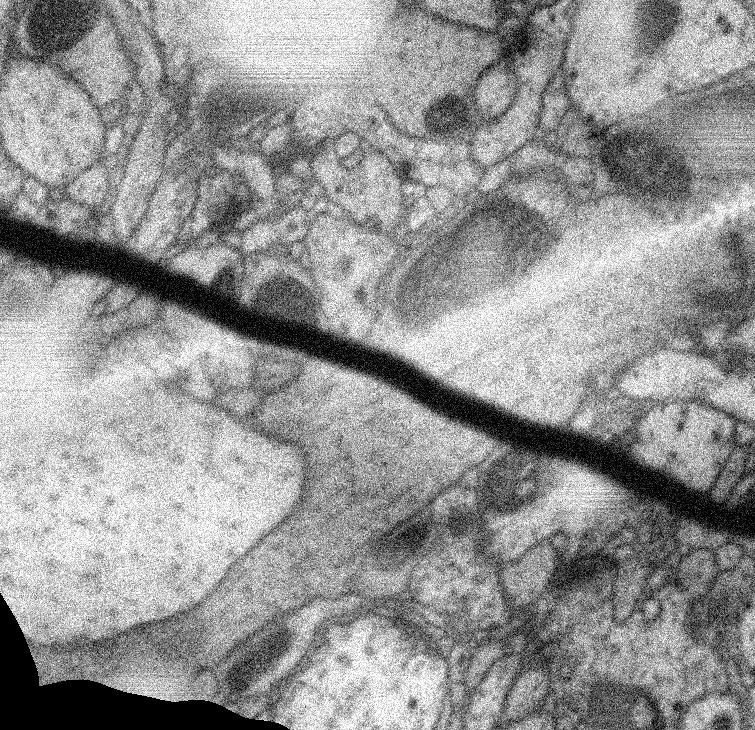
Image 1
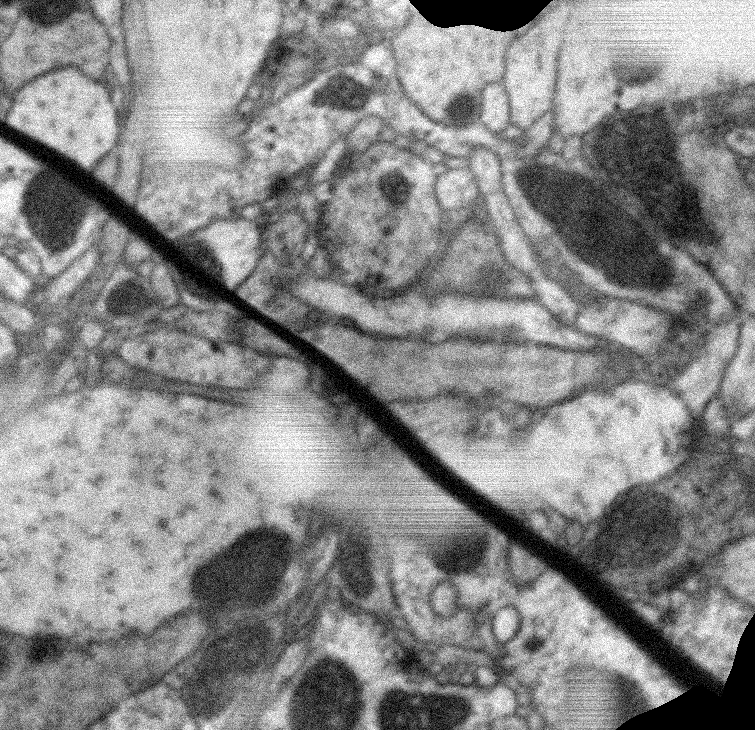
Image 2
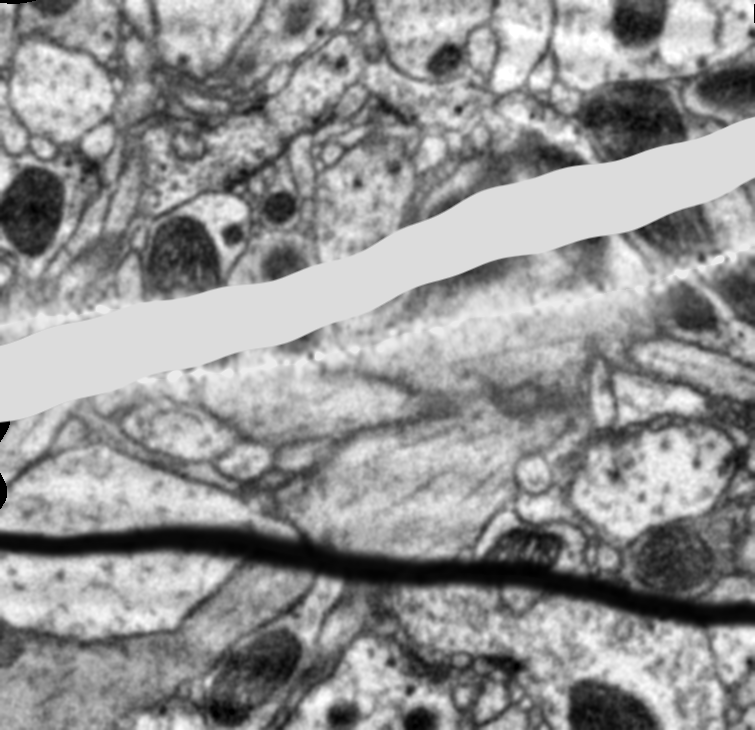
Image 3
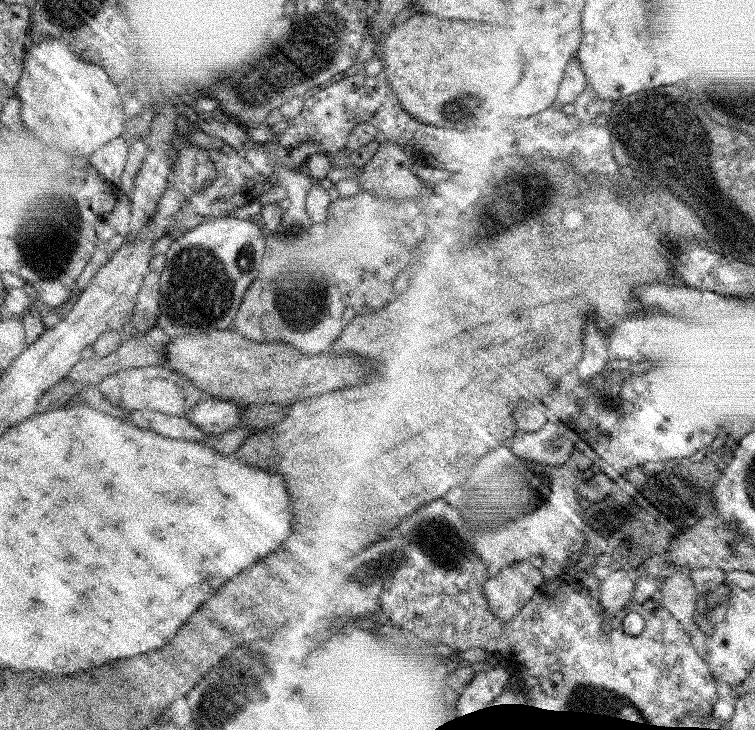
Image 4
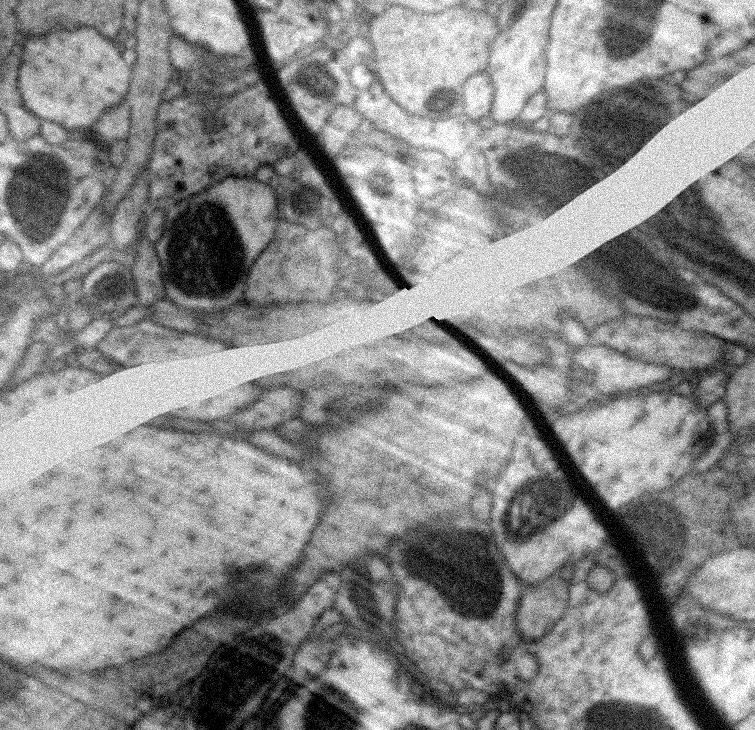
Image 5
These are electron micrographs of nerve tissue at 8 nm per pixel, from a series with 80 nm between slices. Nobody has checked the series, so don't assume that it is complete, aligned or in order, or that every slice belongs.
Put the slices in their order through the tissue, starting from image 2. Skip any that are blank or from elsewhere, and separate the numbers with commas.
2, 5, 3, 4, 1

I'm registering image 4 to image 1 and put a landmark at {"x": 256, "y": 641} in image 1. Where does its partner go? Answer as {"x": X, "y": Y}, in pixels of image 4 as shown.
{"x": 236, "y": 673}

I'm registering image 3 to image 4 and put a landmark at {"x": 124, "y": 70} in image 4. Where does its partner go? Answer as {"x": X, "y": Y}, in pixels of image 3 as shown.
{"x": 114, "y": 53}

